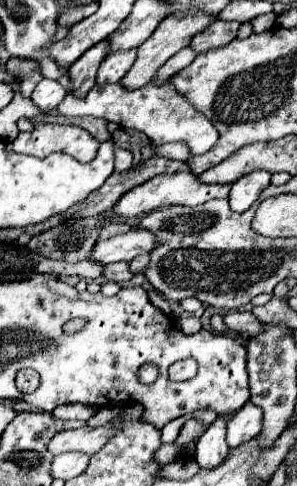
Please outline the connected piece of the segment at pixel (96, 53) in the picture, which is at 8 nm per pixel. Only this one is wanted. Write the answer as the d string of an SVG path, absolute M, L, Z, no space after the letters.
M106 41L96 43L94 47L90 47L70 69L68 69L68 77L72 81L72 87L68 89L68 93L84 99L88 95L88 91L96 85L96 71L98 65L102 63L102 59L106 57L108 47Z

